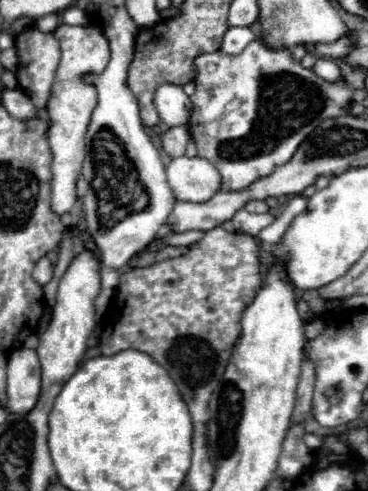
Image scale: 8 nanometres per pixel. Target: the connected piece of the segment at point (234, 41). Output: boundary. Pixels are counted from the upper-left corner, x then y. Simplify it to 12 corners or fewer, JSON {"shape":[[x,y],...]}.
{"shape":[[228,28],[220,50],[240,54],[252,40],[250,28]]}

